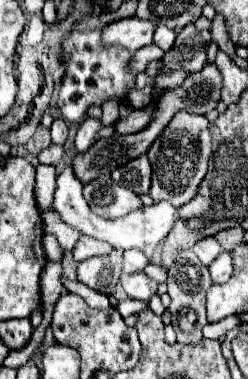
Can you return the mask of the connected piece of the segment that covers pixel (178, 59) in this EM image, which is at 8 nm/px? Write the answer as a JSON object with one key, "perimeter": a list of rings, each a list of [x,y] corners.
{"perimeter":[[[193,24],[185,26],[177,36],[173,48],[161,58],[161,72],[169,74],[175,70],[185,70],[189,74],[199,72],[207,60],[207,46],[211,42],[209,30],[197,30]]]}

